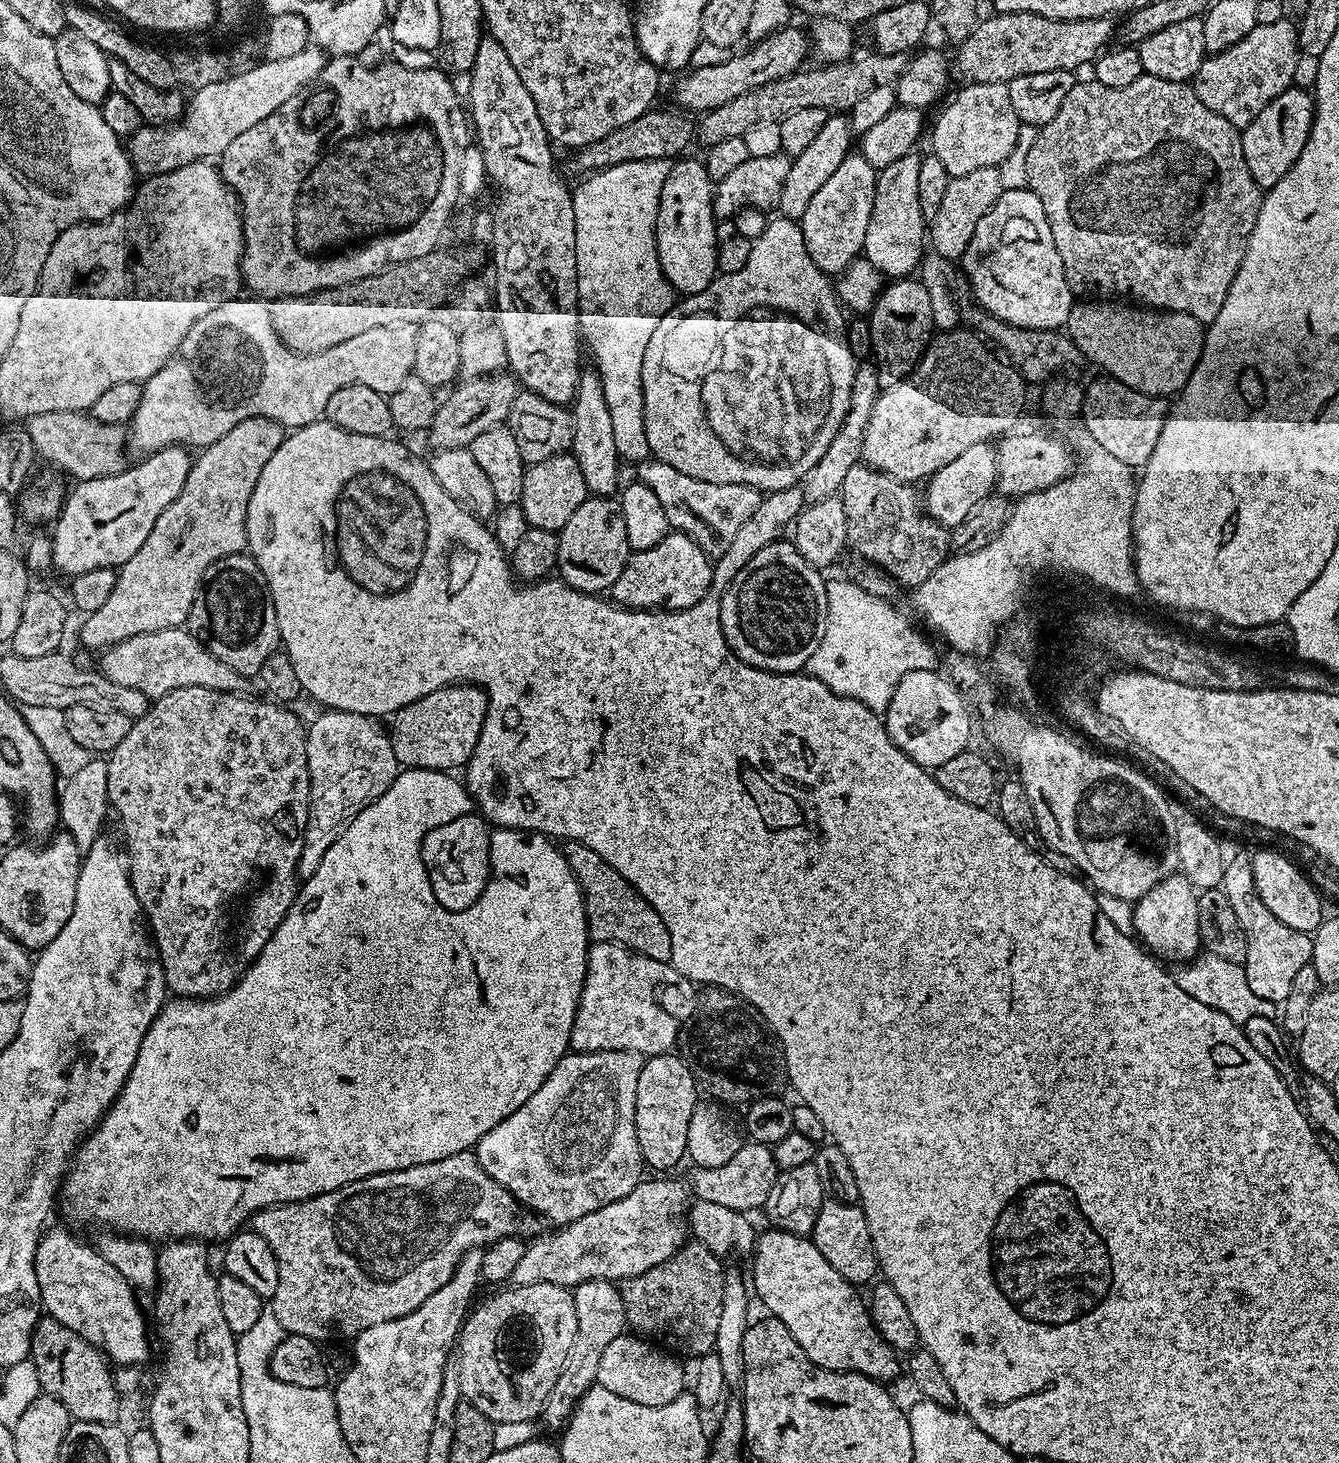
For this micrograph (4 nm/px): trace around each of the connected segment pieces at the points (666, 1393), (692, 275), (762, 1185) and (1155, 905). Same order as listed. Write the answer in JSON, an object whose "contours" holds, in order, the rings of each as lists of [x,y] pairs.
{"contours":[[[[625,1332],[618,1338],[611,1339],[610,1343],[606,1345],[605,1351],[601,1355],[601,1361],[598,1362],[597,1385],[628,1401],[636,1402],[638,1405],[666,1406],[686,1390],[688,1382],[686,1368],[683,1368],[679,1362],[682,1363],[673,1353],[666,1351],[663,1347],[639,1335]]],[[[680,158],[672,164],[670,174],[666,178],[666,182],[662,186],[662,194],[660,195],[660,205],[658,206],[658,218],[656,219],[656,253],[660,259],[662,266],[662,274],[670,282],[670,286],[677,293],[684,296],[693,296],[702,290],[706,290],[706,286],[710,286],[712,281],[716,279],[718,273],[716,271],[716,245],[718,243],[718,235],[716,236],[716,224],[718,224],[718,217],[712,212],[712,198],[714,195],[714,182],[710,178],[710,174],[706,170],[703,159],[684,160],[688,158]]],[[[745,1141],[741,1143],[738,1153],[723,1166],[692,1168],[688,1186],[691,1193],[699,1200],[721,1203],[727,1209],[749,1213],[750,1210],[761,1209],[769,1197],[770,1187],[774,1184],[779,1172],[774,1162],[772,1148],[762,1143]]],[[[1173,874],[1158,881],[1143,898],[1135,901],[1132,910],[1132,927],[1139,943],[1165,961],[1187,962],[1193,959],[1202,948],[1197,895],[1197,889],[1184,874]]]]}

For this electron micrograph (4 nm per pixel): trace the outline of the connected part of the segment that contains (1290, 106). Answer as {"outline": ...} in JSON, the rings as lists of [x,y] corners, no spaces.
{"outline":[[[1299,86],[1287,88],[1278,98],[1274,98],[1247,124],[1240,133],[1242,154],[1246,158],[1246,166],[1250,166],[1250,174],[1261,190],[1273,188],[1282,177],[1298,162],[1298,154],[1302,154],[1302,146],[1310,138],[1312,120],[1316,116],[1316,101],[1313,93]]]}

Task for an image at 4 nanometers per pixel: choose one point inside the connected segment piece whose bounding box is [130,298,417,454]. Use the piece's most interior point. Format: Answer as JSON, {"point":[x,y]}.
{"point":[231,366]}

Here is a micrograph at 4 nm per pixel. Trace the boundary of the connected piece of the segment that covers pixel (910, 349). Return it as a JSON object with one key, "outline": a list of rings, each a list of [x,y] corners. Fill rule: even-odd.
{"outline":[[[919,278],[893,279],[872,305],[867,321],[880,383],[884,386],[898,382],[908,375],[920,361],[934,336],[930,294]]]}

